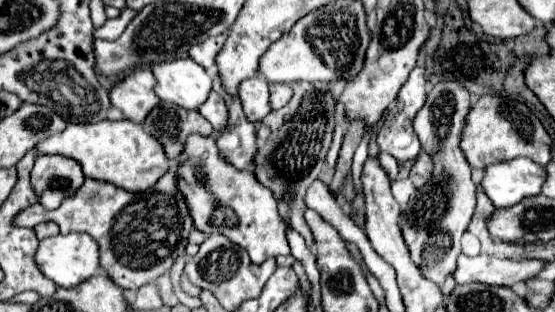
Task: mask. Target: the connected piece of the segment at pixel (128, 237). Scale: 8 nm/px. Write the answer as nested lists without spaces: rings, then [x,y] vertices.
[[[176,164],[170,166],[170,170],[158,180],[156,186],[152,186],[150,190],[144,190],[144,192],[128,192],[128,190],[122,190],[114,184],[86,178],[84,186],[80,186],[80,190],[76,190],[76,194],[68,196],[58,210],[44,210],[42,204],[36,204],[36,206],[22,210],[16,216],[16,224],[26,226],[26,228],[34,228],[42,220],[44,222],[50,222],[50,220],[58,222],[60,232],[86,232],[86,234],[90,234],[100,244],[100,266],[124,290],[138,290],[140,286],[154,282],[158,276],[166,274],[172,268],[174,260],[180,254],[184,254],[184,248],[188,244],[188,236],[194,230],[192,218],[188,214],[188,204],[184,204],[184,198],[180,198],[180,192],[176,190]]]

